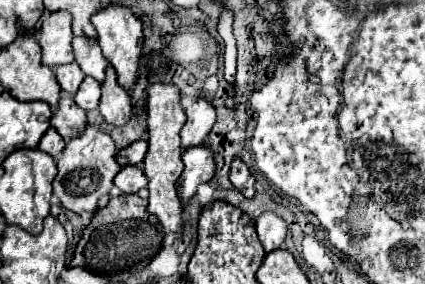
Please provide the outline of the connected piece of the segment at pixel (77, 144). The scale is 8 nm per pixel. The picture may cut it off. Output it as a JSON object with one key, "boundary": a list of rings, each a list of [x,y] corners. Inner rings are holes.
{"boundary":[[[88,127],[80,137],[74,137],[66,143],[64,151],[56,157],[58,175],[54,179],[54,195],[60,199],[62,207],[78,215],[96,209],[98,199],[112,189],[112,179],[120,171],[114,153],[116,153],[114,141],[104,131],[94,127]]]}

